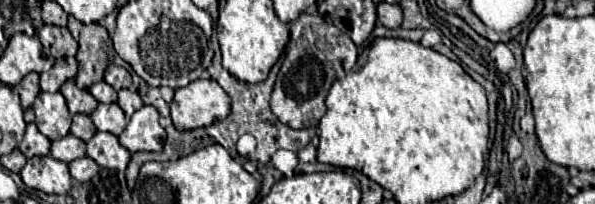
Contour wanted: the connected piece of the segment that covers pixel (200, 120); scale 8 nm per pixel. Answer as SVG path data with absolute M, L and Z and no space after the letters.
M193 80L175 90L171 102L171 120L177 130L193 130L211 126L229 114L229 96L215 80Z

